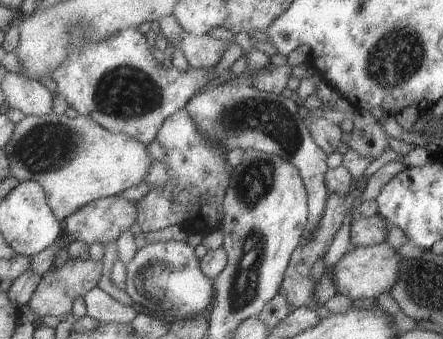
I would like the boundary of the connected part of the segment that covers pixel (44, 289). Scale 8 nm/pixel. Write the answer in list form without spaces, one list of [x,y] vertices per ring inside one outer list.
[[[71,257],[67,265],[59,267],[55,271],[47,272],[43,276],[44,280],[30,303],[32,311],[40,317],[47,317],[47,315],[64,317],[70,314],[73,311],[73,305],[75,305],[77,297],[85,298],[91,290],[99,287],[103,271],[105,271],[103,260],[97,261],[91,257],[89,260],[82,261]]]

